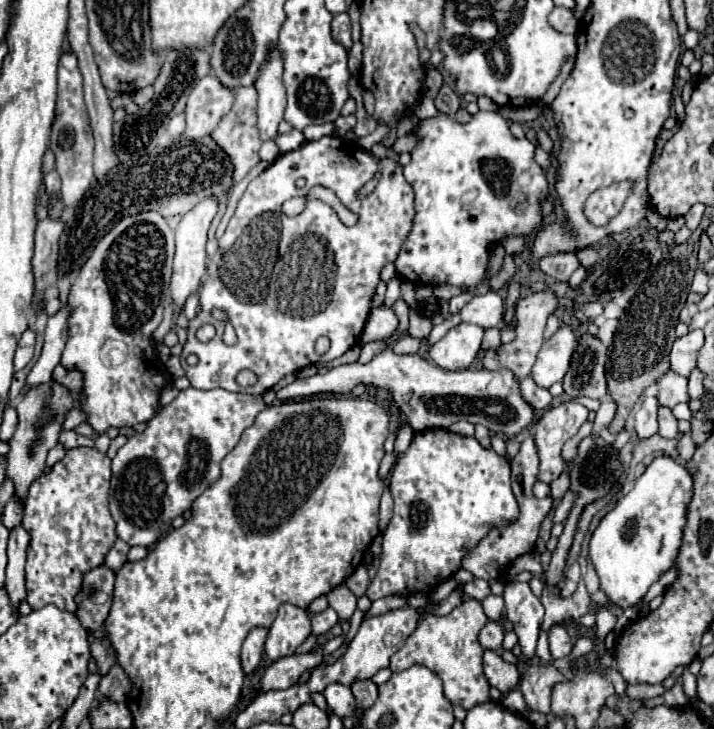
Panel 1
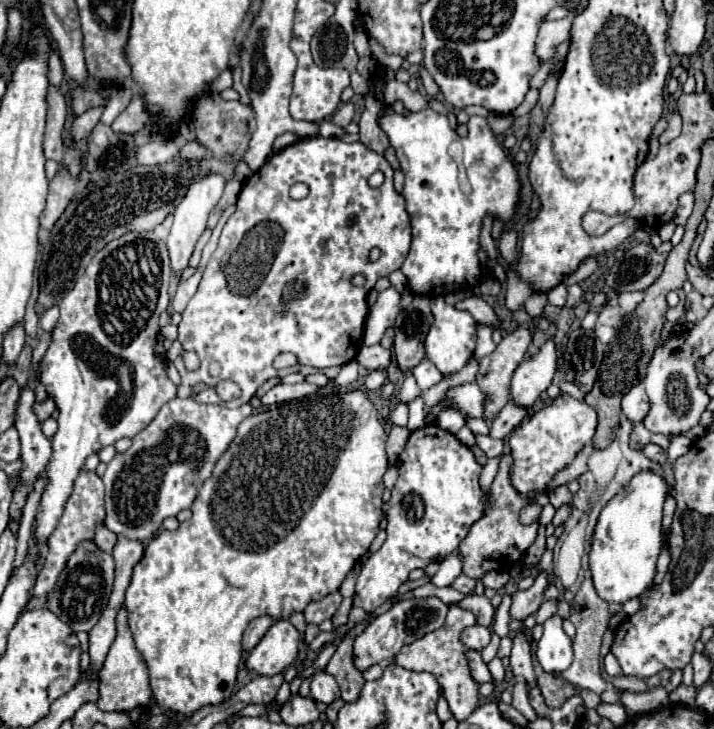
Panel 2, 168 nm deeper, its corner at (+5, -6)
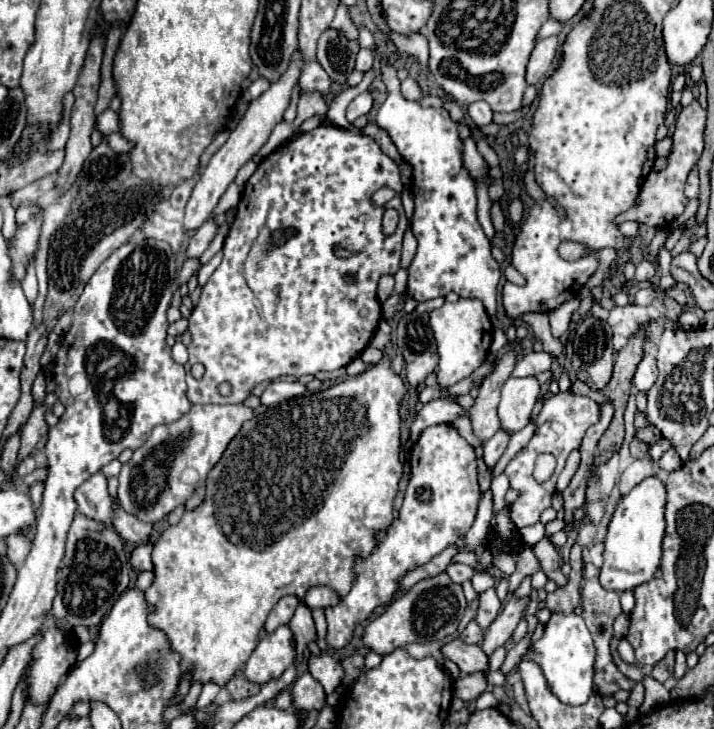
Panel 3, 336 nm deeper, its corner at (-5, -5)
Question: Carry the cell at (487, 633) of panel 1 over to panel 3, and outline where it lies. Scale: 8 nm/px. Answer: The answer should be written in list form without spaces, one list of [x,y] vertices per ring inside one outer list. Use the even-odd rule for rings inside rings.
[[[475,619],[465,627],[465,631],[461,633],[461,641],[465,643],[475,643],[475,645],[481,645],[483,643],[483,629],[475,623]]]

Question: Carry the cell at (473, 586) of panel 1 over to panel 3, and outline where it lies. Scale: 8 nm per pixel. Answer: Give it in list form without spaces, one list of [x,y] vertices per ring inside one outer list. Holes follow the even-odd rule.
[[[455,563],[455,565],[449,565],[449,567],[447,567],[447,575],[451,577],[451,581],[453,581],[453,583],[463,585],[465,581],[471,581],[471,579],[473,579],[475,569],[473,569],[473,567],[469,567],[469,565]]]

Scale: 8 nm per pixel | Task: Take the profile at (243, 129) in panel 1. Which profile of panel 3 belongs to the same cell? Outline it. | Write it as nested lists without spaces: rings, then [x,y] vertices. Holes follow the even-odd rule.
[[[209,219],[207,223],[203,223],[203,227],[199,227],[199,231],[193,235],[189,247],[187,247],[187,257],[201,257],[201,253],[209,247],[209,243],[213,241],[213,237],[217,235],[219,225],[213,219]]]

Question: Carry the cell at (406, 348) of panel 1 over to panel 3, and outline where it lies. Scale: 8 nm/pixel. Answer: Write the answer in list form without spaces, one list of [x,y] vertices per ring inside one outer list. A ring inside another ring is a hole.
[[[371,345],[361,353],[361,359],[363,359],[367,365],[375,365],[375,363],[379,363],[383,357],[385,357],[383,351],[377,349],[377,347],[371,347]]]

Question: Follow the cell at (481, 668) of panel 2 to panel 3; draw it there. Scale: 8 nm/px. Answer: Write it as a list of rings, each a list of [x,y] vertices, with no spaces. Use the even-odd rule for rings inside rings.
[[[455,639],[441,647],[443,655],[459,665],[459,669],[467,675],[471,673],[487,673],[489,671],[489,657],[479,645],[467,645],[461,639]]]

